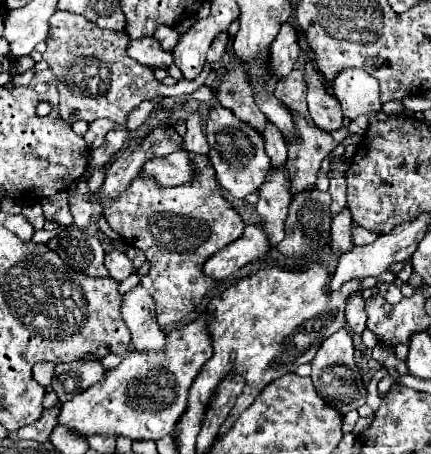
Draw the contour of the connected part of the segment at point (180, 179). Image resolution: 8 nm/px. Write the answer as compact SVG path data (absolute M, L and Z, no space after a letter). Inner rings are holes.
M178 150L164 158L154 158L144 164L142 176L154 176L162 186L182 186L194 180L196 168L186 150Z

